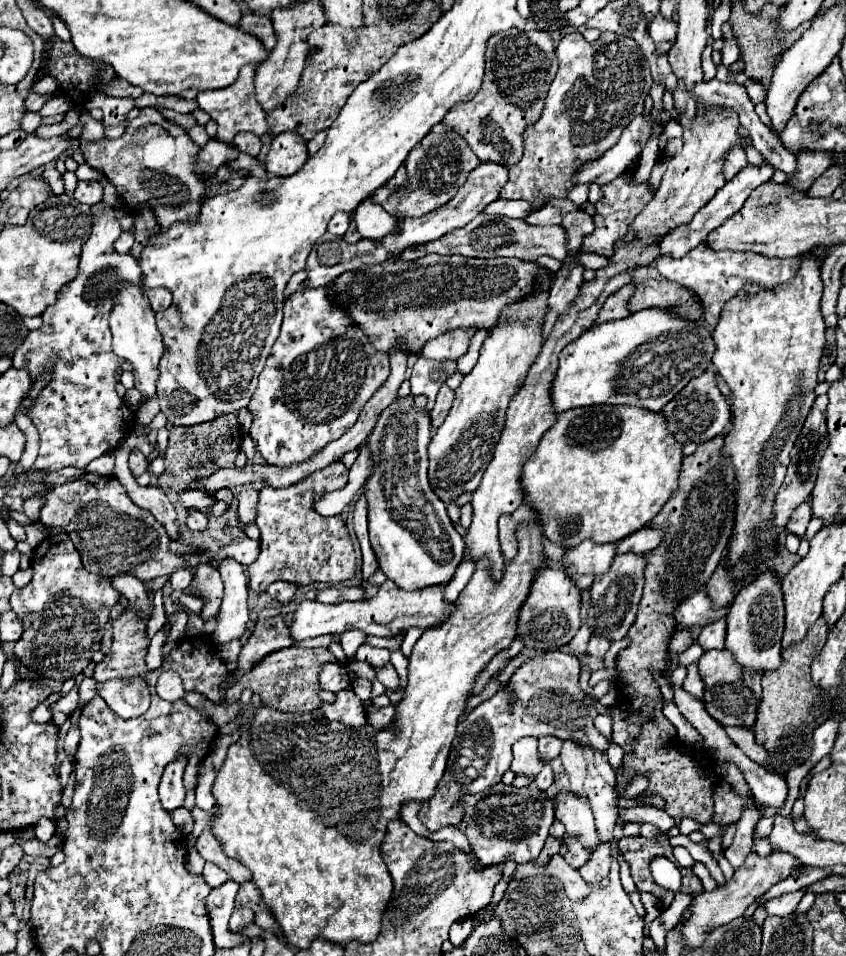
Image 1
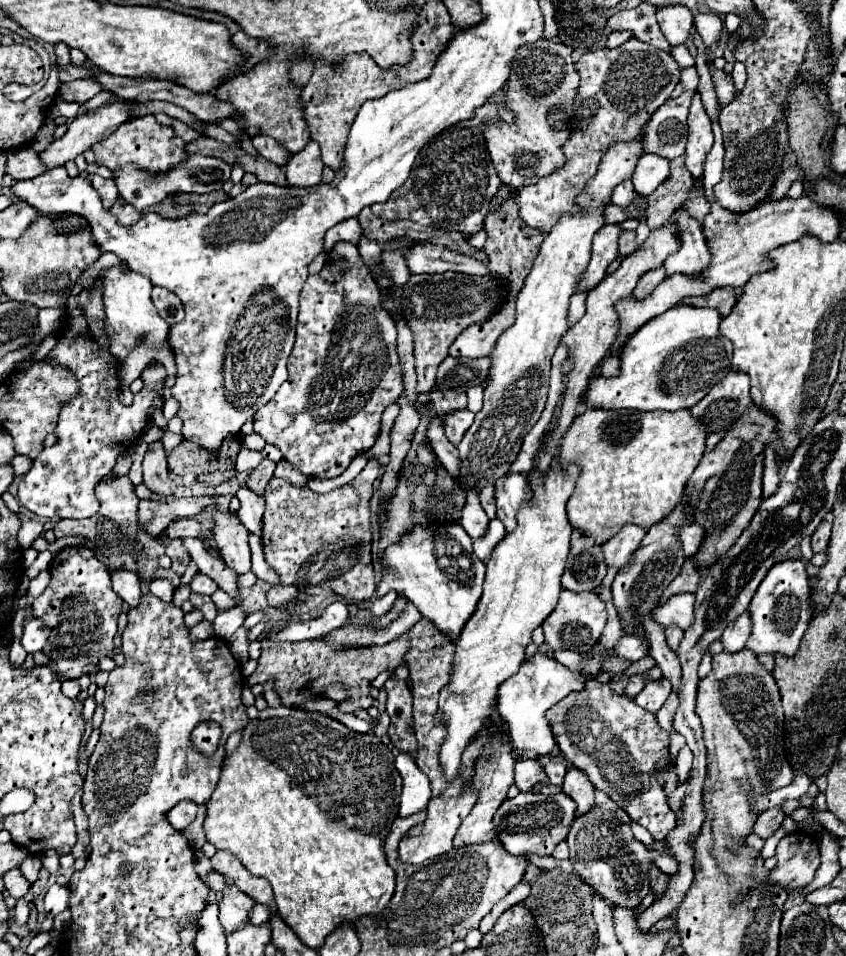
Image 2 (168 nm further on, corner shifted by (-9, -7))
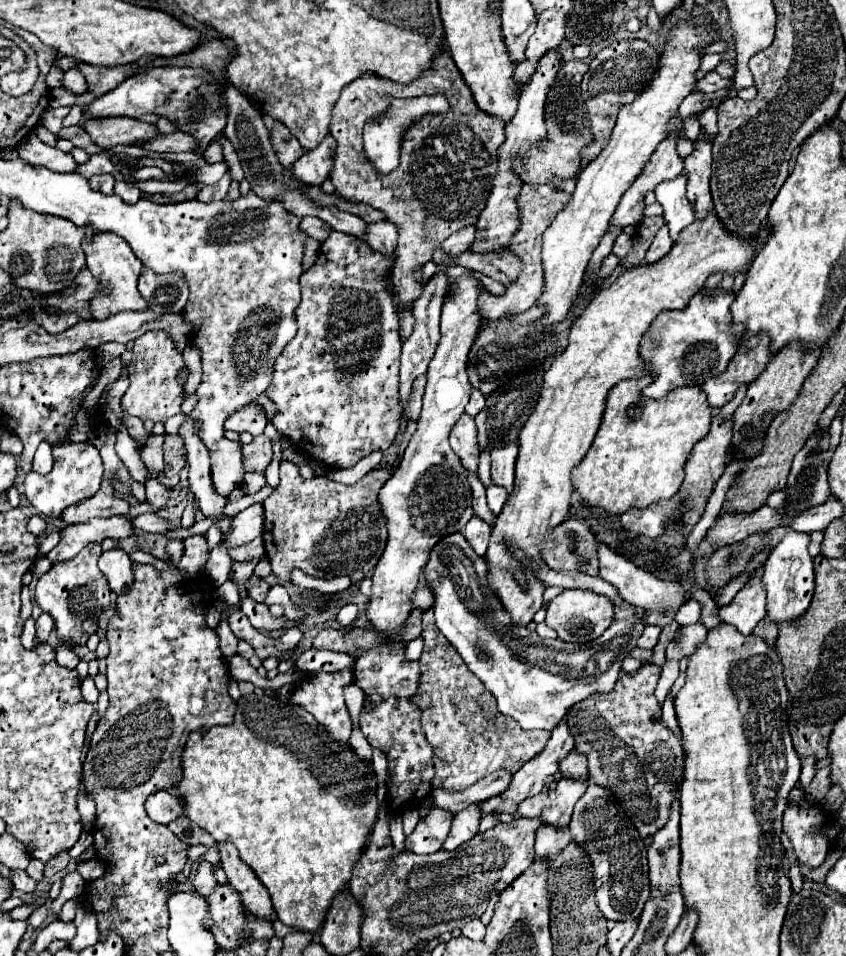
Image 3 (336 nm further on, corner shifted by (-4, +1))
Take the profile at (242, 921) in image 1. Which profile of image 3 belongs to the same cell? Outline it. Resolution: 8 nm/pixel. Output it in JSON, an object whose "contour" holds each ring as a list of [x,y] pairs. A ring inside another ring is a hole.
{"contour":[[[202,862],[202,864],[200,864],[192,886],[194,886],[194,890],[200,892],[202,896],[208,896],[208,894],[212,894],[212,892],[218,888],[218,882],[216,882],[216,878],[214,878],[214,868],[212,868],[210,862]]]}

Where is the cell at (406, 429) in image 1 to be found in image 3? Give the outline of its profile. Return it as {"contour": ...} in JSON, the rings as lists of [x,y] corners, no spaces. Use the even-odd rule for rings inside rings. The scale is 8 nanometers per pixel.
{"contour":[[[460,532],[444,536],[430,550],[424,576],[428,580],[428,588],[434,594],[432,610],[438,630],[458,650],[468,668],[482,680],[486,690],[492,692],[498,704],[498,712],[514,718],[522,726],[522,730],[554,730],[566,714],[568,706],[584,700],[588,694],[612,690],[614,682],[618,680],[622,660],[628,656],[628,648],[632,650],[636,646],[636,638],[646,626],[642,618],[644,614],[636,612],[626,620],[614,622],[600,638],[588,644],[566,644],[560,638],[544,640],[534,630],[512,626],[512,620],[508,618],[508,614],[504,614],[504,610],[500,610],[500,602],[496,602],[492,590],[488,590],[488,582],[484,578],[484,560],[472,550],[468,540]],[[474,646],[480,646],[488,654],[488,660],[480,660]]]}

